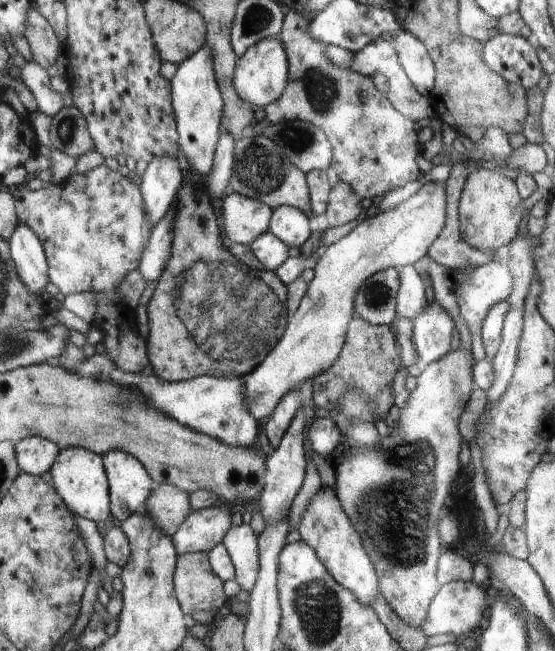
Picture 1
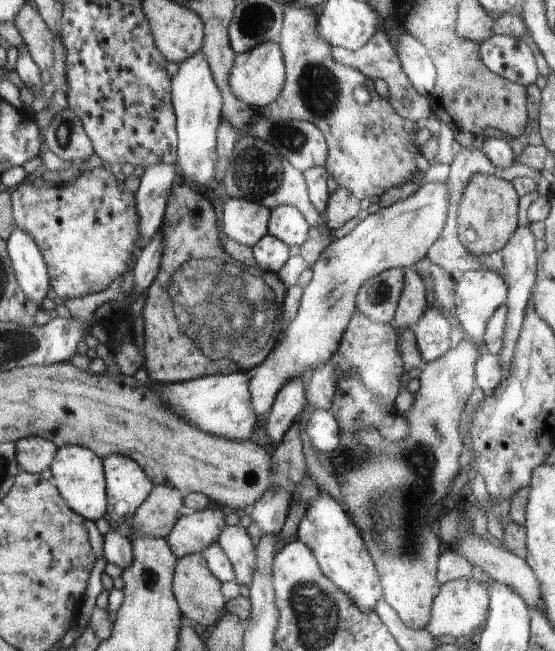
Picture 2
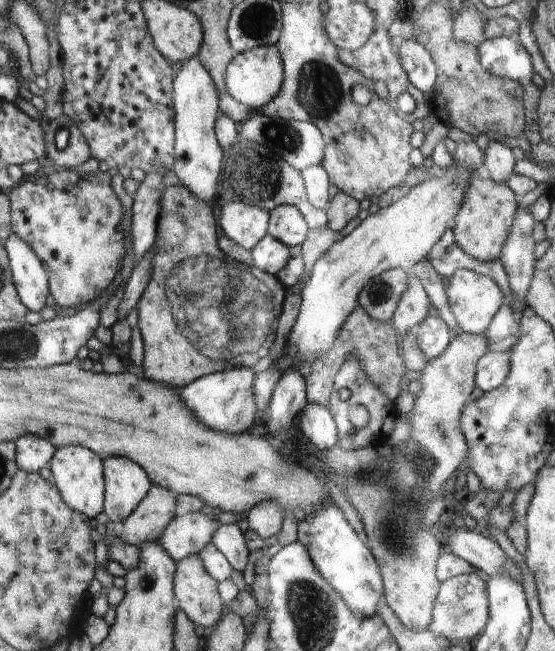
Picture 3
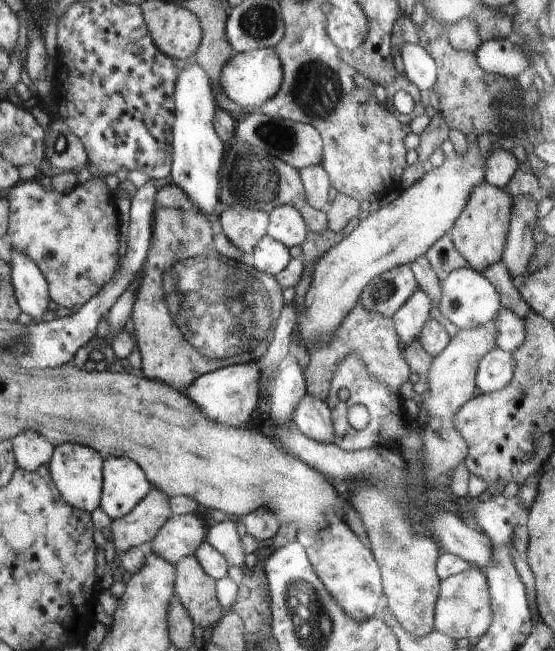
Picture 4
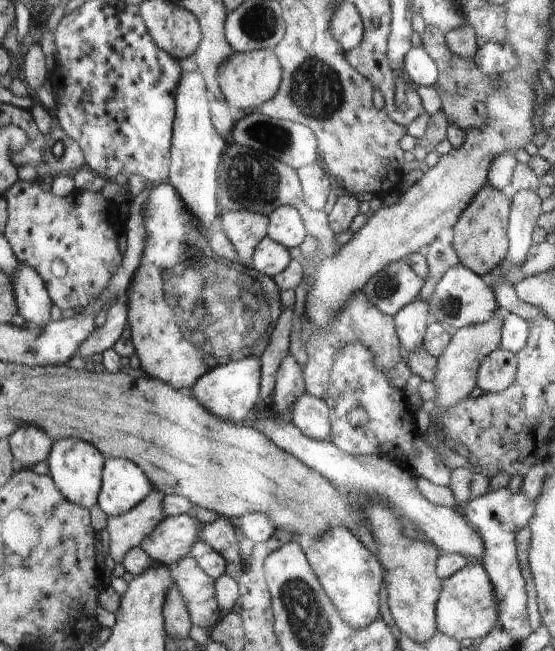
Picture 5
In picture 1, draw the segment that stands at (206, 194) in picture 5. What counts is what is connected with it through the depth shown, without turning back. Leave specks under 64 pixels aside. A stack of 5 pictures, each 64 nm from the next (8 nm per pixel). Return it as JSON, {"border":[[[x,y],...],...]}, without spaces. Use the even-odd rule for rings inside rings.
{"border":[[[206,44],[190,58],[176,66],[172,78],[172,104],[175,105],[175,123],[179,133],[179,147],[190,168],[206,178],[214,170],[215,148],[222,132],[223,95],[215,76],[214,58]]]}

